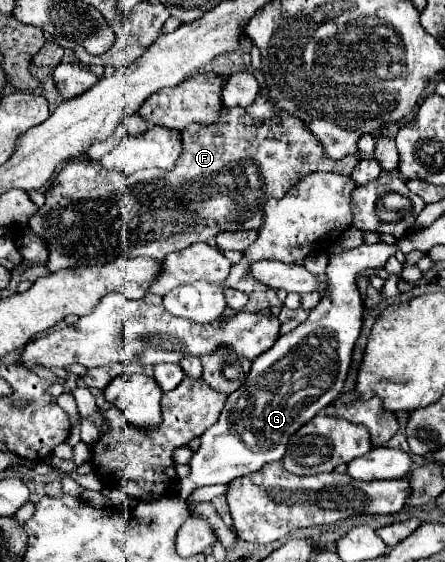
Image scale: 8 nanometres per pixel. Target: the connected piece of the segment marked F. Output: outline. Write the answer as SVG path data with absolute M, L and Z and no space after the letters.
M224 108L220 122L212 126L188 126L182 130L184 154L172 170L140 170L130 174L130 180L120 170L106 170L96 160L74 158L58 172L50 188L44 192L46 204L30 218L34 234L48 242L50 260L48 270L56 272L62 268L98 266L114 262L122 256L152 256L162 260L166 254L180 252L194 242L208 242L218 232L236 230L258 230L262 226L262 206L268 198L282 198L294 182L302 176L322 168L324 172L352 174L360 162L360 154L348 154L346 158L334 160L324 154L322 144L314 134L290 112L278 110L270 120L252 118L244 108Z

